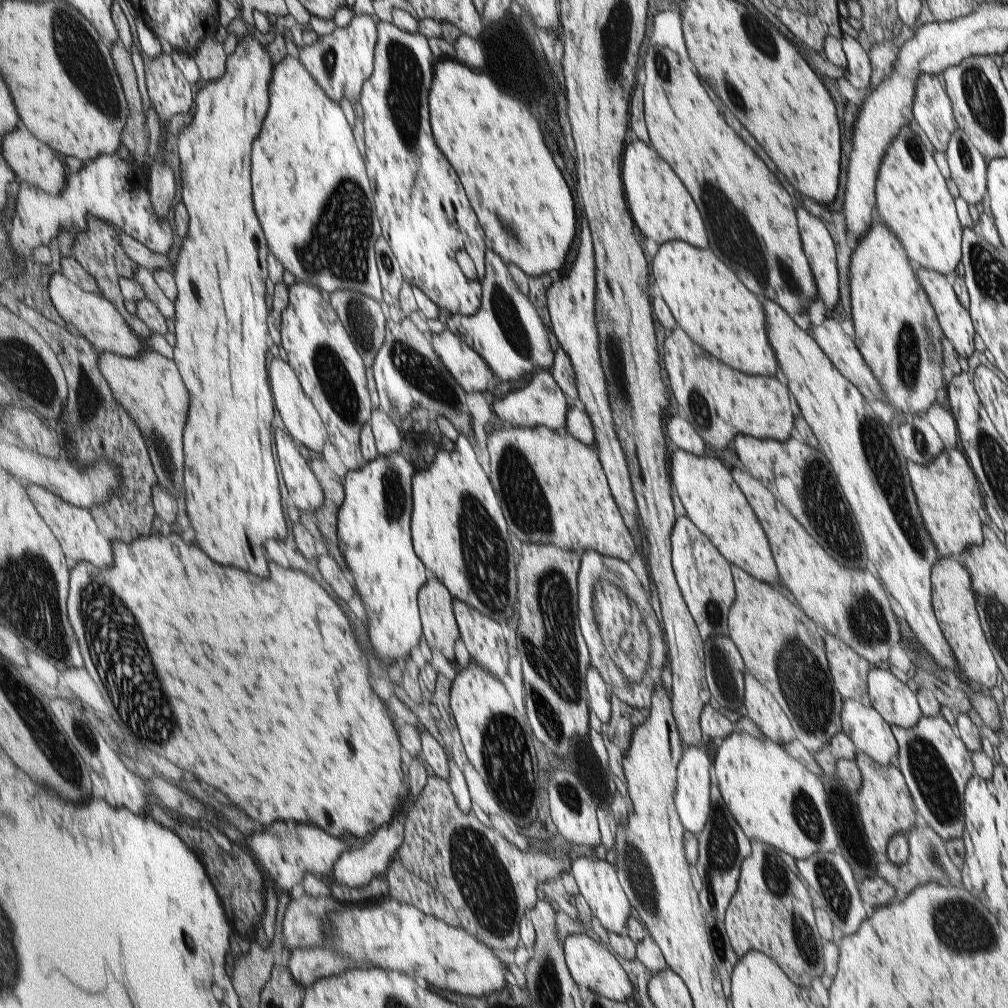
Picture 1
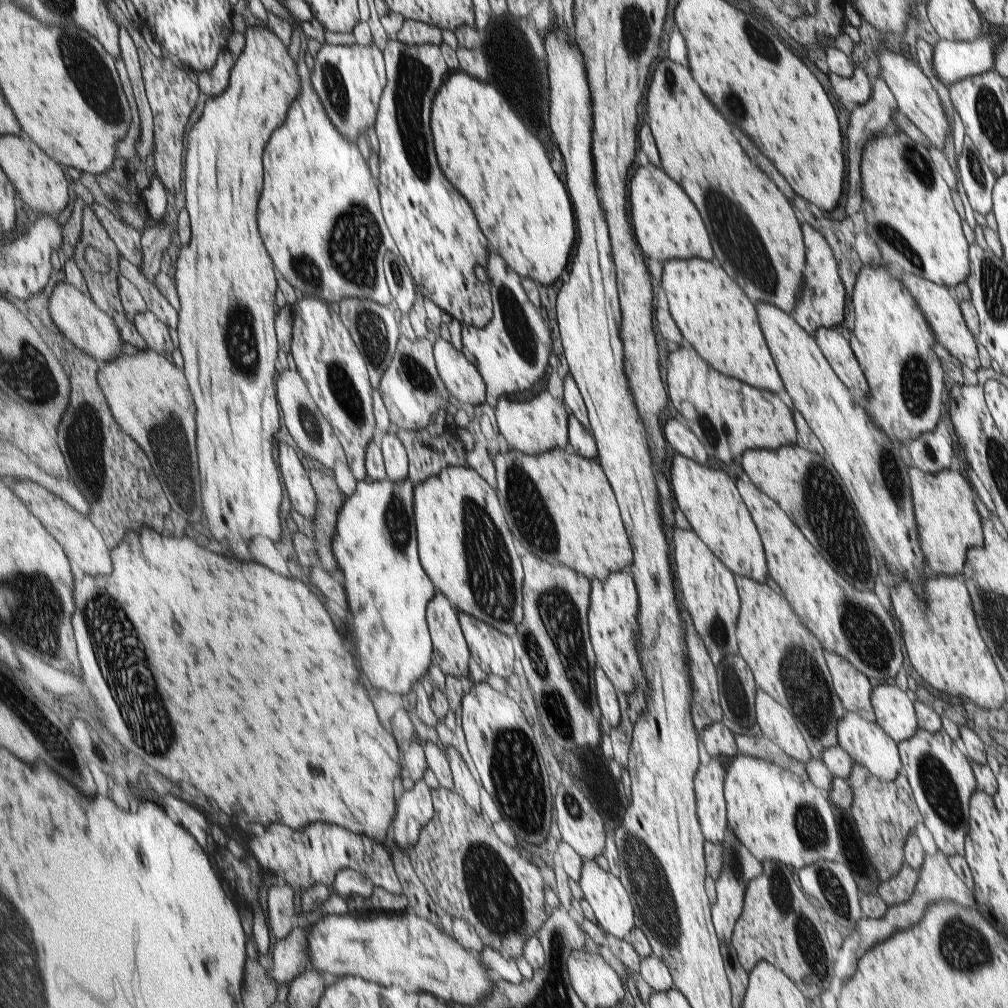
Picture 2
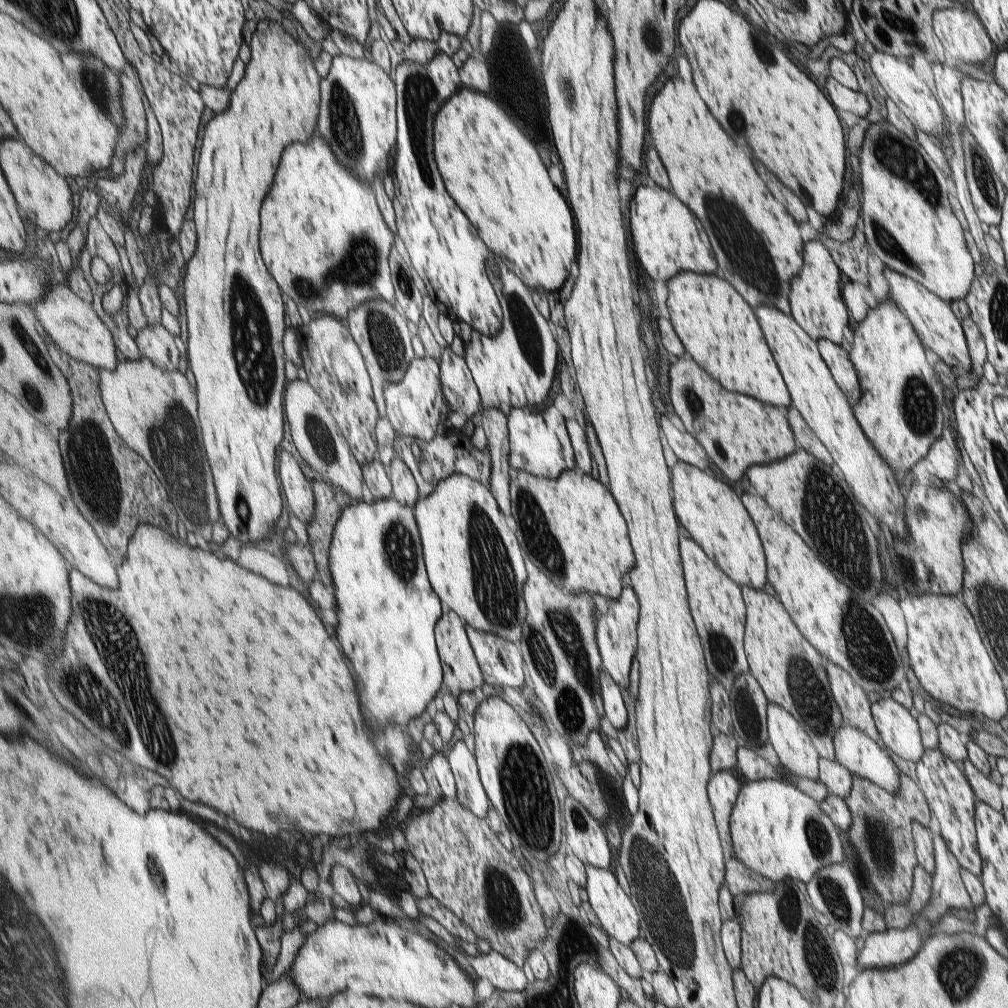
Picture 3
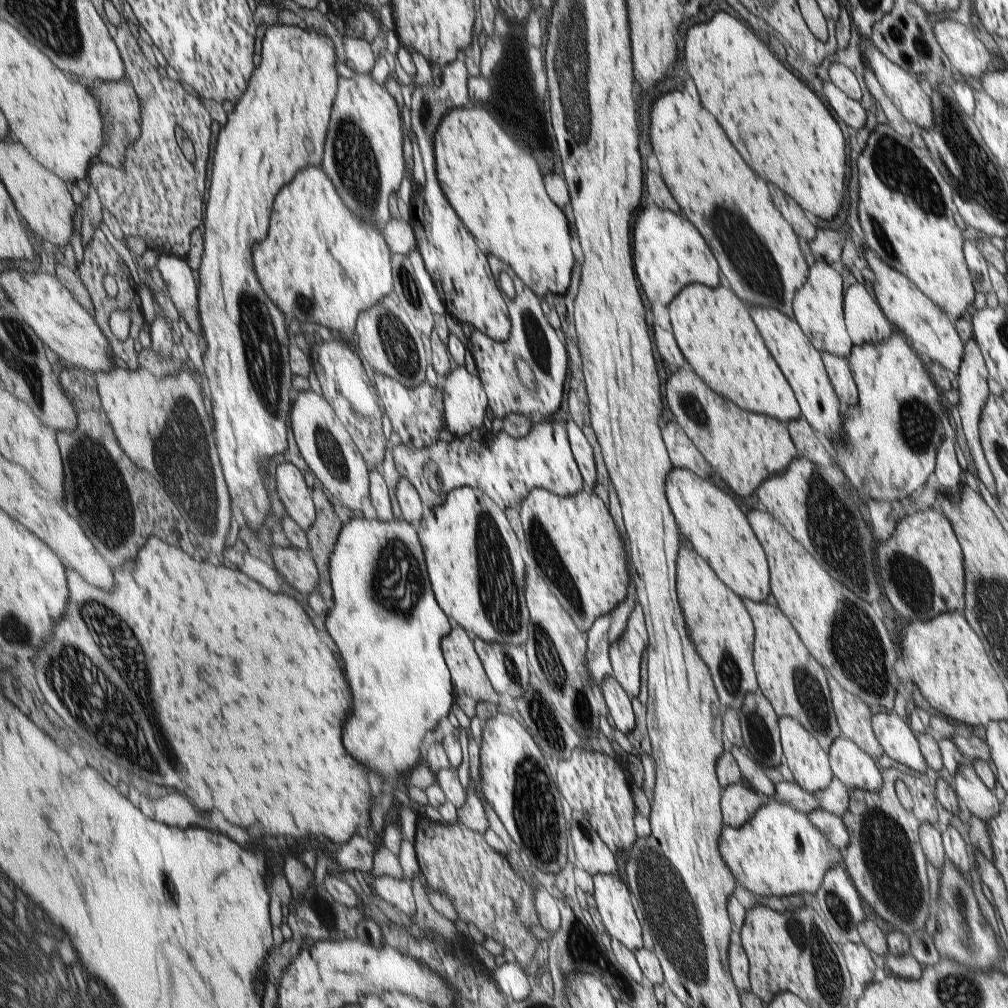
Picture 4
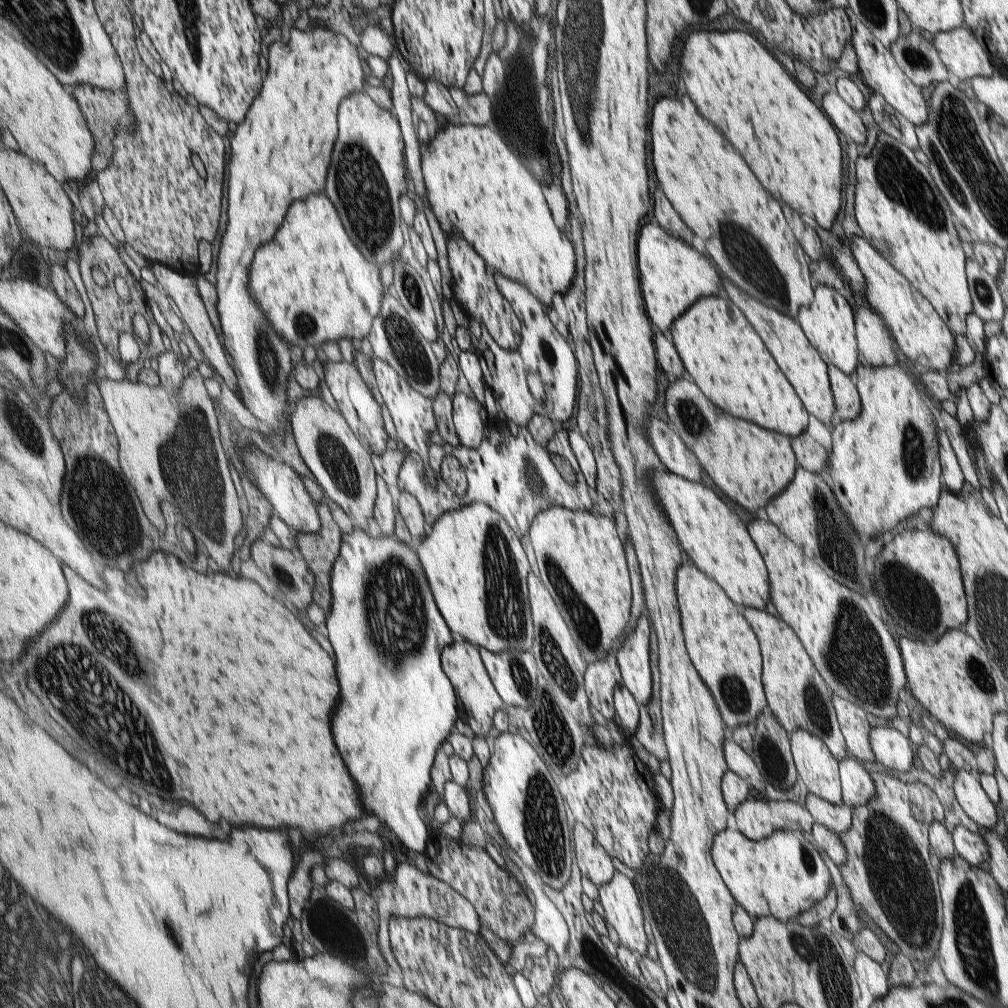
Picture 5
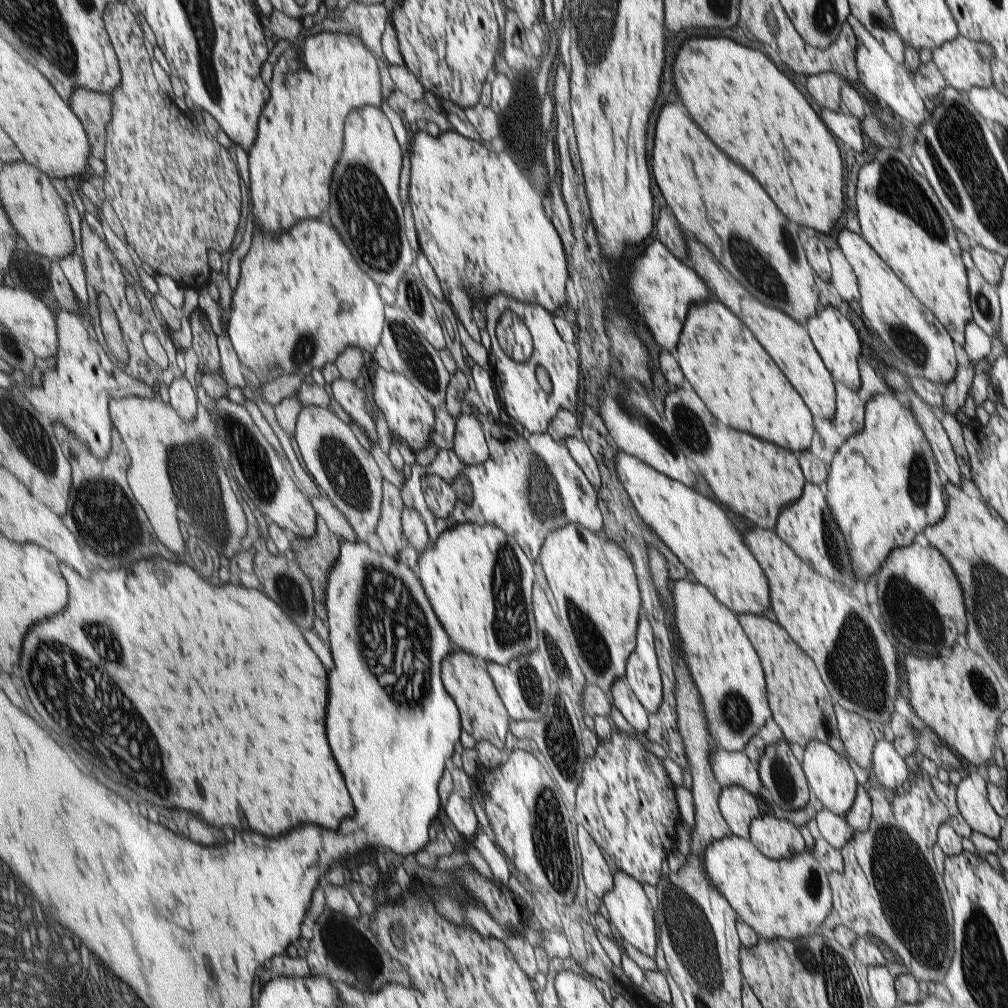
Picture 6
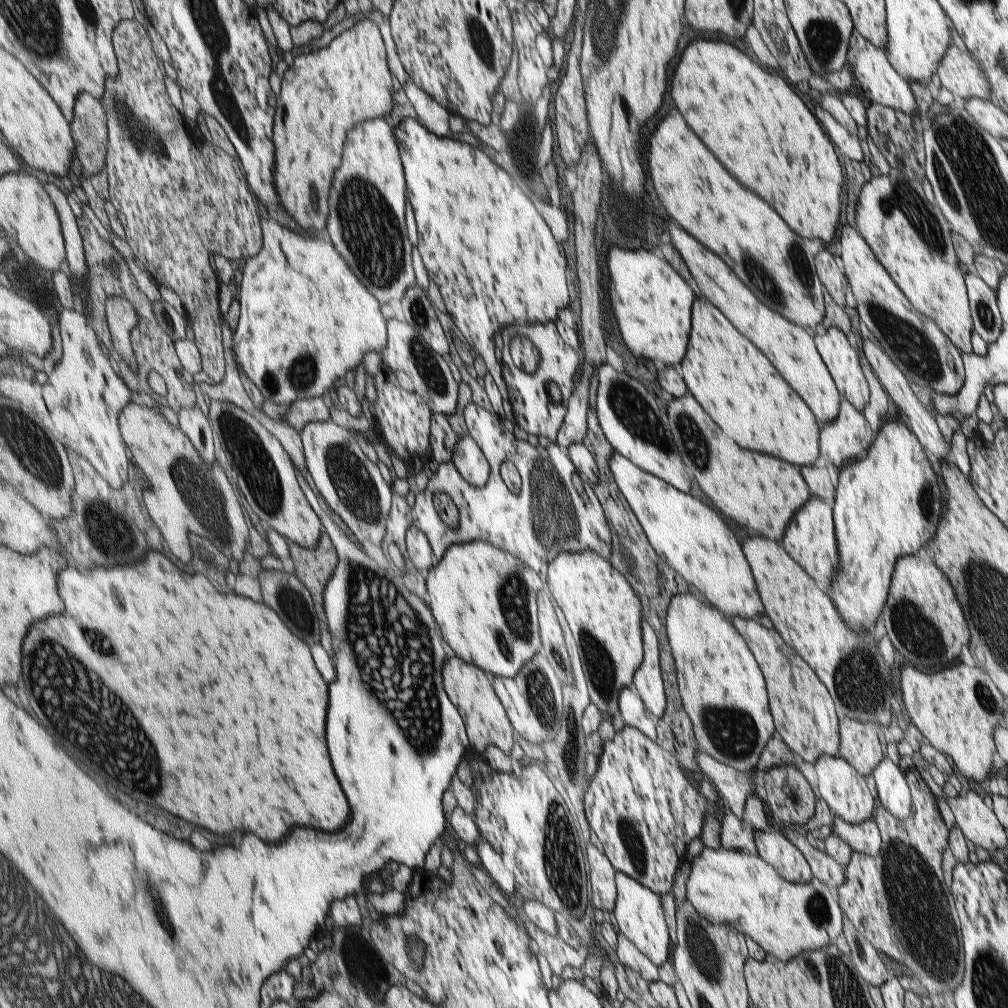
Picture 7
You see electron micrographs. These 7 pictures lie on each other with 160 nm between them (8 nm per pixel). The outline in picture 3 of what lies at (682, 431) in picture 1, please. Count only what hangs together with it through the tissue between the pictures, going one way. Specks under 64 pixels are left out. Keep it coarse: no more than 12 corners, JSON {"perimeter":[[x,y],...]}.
{"perimeter":[[665,415],[664,440],[669,453],[704,473],[709,458],[687,431],[680,432]]}

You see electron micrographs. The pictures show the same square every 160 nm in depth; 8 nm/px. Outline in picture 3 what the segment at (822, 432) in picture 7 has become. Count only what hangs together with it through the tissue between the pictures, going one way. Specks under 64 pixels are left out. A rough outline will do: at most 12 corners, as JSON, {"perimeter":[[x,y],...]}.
{"perimeter":[[817,341],[820,357],[849,404],[861,389],[845,349]]}

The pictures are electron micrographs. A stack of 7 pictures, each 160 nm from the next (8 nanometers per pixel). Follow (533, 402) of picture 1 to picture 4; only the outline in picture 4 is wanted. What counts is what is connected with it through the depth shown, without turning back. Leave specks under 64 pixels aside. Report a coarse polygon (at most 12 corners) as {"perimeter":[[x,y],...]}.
{"perimeter":[[567,425],[391,445],[423,518],[461,487],[504,511],[582,490]]}

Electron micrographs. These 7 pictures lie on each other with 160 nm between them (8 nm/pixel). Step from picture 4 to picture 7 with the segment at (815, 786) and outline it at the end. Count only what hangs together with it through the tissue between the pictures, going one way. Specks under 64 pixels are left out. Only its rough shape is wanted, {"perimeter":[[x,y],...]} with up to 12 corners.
{"perimeter":[[841,757],[814,762],[819,796],[835,817],[872,818],[863,777]]}

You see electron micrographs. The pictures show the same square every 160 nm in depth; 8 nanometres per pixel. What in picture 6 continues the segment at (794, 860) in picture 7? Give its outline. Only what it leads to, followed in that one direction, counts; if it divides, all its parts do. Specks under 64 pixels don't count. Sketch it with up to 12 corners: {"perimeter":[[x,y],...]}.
{"perimeter":[[774,816],[753,819],[755,850],[774,861],[807,850],[797,828]]}

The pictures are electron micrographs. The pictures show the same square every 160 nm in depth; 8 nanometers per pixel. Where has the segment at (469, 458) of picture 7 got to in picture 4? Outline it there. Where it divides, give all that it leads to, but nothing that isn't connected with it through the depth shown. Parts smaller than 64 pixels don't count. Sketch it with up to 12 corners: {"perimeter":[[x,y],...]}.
{"perimeter":[[457,366],[443,388],[445,428],[457,438],[486,426],[480,377]]}

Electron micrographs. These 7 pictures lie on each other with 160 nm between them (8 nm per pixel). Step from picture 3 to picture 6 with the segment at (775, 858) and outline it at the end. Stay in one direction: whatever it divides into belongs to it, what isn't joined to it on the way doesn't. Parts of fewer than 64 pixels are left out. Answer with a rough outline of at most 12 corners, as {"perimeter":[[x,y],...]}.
{"perimeter":[[729,834],[701,858],[737,920],[768,941],[831,912],[811,850],[774,861]]}

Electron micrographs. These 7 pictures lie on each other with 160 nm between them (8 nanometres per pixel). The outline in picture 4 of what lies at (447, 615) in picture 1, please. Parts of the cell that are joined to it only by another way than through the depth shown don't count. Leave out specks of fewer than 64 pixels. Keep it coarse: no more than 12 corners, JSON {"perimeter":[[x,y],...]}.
{"perimeter":[[453,624],[443,642],[456,703],[466,716],[478,704],[499,706],[474,638]]}

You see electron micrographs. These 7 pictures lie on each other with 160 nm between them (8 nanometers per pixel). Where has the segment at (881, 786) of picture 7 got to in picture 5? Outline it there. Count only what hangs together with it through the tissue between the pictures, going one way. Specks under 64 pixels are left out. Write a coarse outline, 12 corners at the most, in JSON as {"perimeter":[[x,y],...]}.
{"perimeter":[[887,727],[871,728],[874,760],[905,772],[913,762],[909,739]]}

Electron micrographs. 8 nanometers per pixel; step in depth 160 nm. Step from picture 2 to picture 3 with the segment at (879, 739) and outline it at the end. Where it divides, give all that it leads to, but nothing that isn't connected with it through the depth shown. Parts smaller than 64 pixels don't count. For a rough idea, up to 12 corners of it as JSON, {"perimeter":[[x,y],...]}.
{"perimeter":[[845,724],[834,760],[851,776],[895,794],[901,773],[881,746]]}

